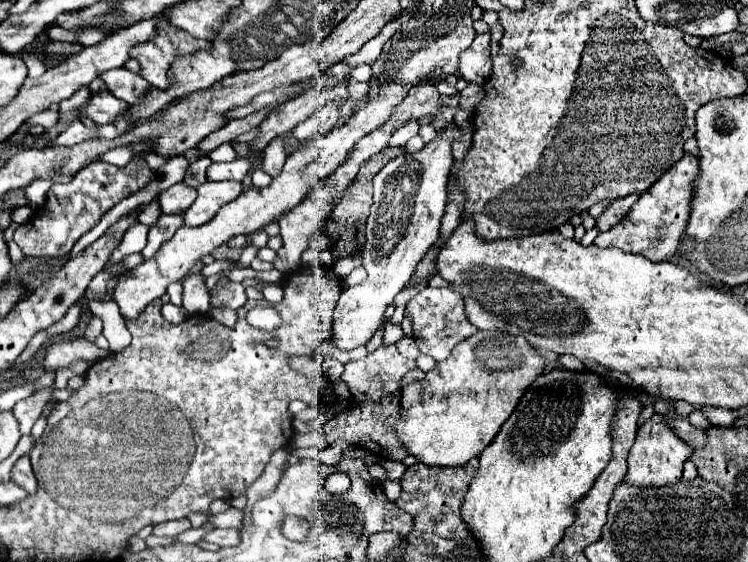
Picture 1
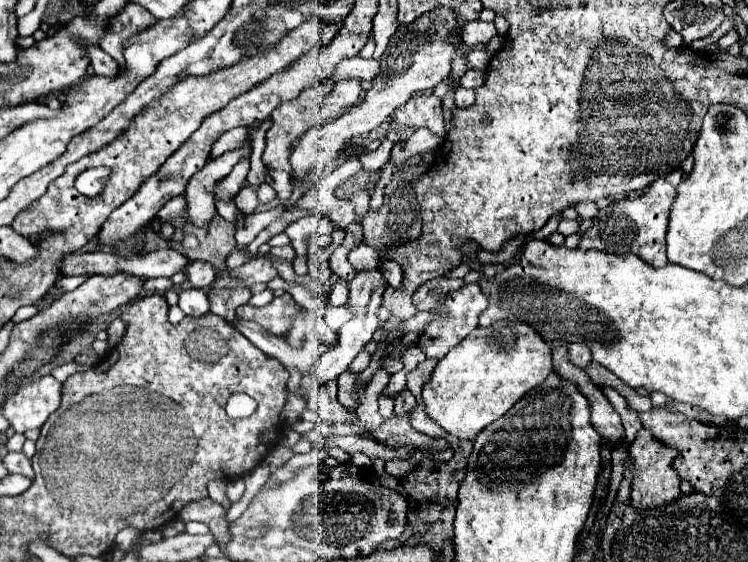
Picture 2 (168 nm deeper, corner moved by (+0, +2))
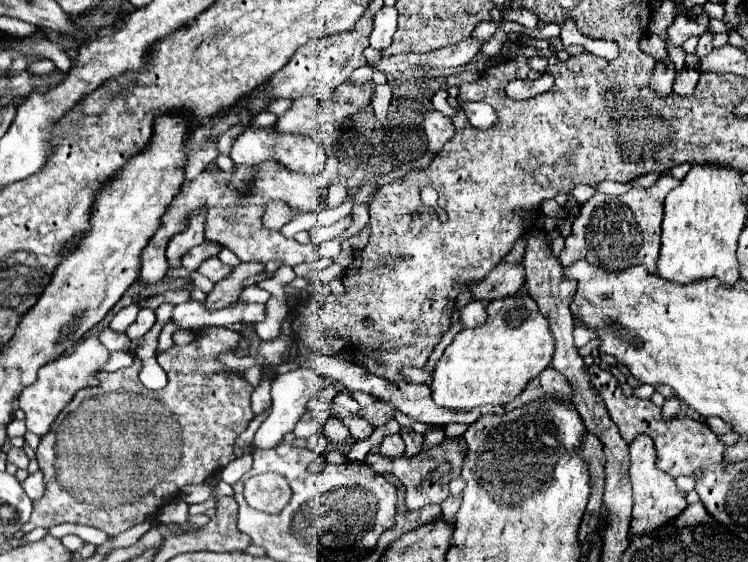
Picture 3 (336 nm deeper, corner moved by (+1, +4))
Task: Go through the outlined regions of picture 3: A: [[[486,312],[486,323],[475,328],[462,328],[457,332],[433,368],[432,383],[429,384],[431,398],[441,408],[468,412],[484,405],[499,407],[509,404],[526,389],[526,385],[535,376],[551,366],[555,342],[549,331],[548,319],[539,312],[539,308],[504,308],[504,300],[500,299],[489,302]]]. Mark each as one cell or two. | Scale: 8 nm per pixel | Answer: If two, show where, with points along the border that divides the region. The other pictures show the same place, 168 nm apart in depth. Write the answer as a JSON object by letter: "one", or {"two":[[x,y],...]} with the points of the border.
{"A":"one"}

